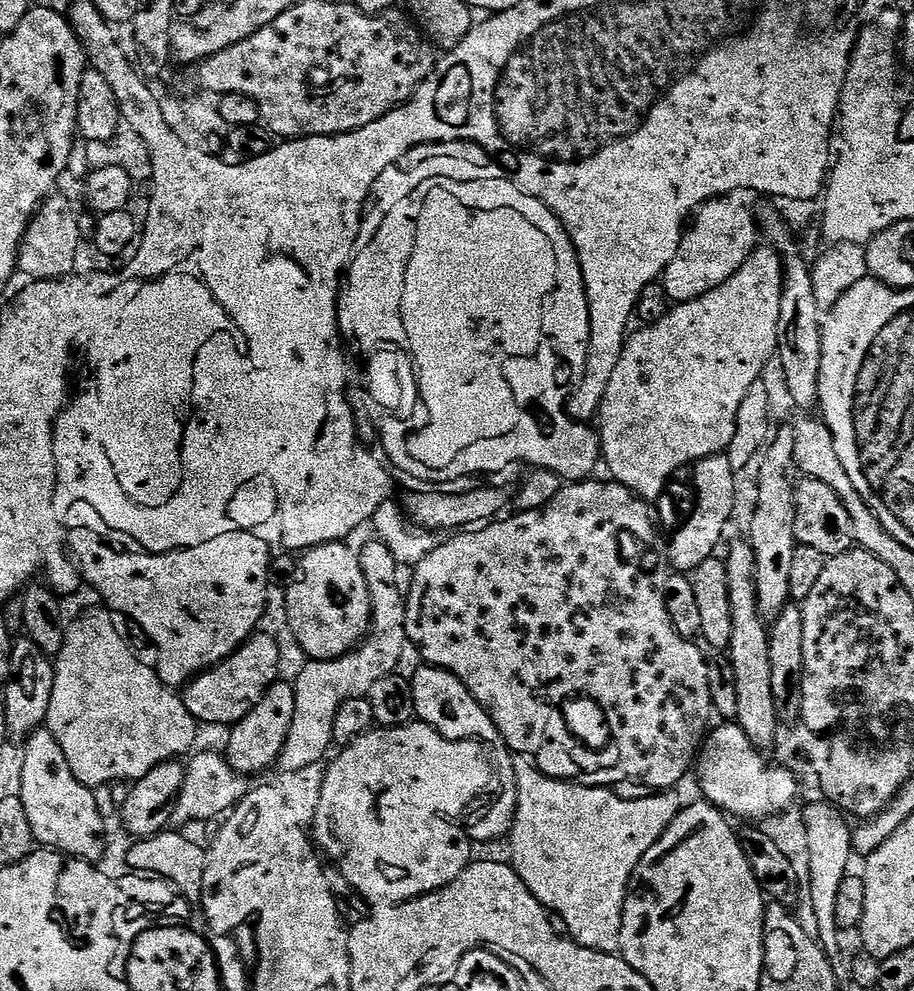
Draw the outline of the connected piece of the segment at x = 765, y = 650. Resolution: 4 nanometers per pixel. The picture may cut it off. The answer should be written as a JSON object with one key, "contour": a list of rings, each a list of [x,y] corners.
{"contour":[[[741,542],[729,550],[726,555],[728,566],[728,593],[730,594],[730,618],[732,619],[732,629],[730,630],[730,642],[726,649],[726,656],[733,664],[734,679],[737,683],[738,712],[734,719],[750,742],[758,750],[771,749],[775,742],[775,732],[778,730],[782,717],[776,703],[774,702],[774,686],[770,686],[770,642],[768,634],[769,625],[760,617],[758,610],[758,598],[756,597],[756,563],[754,562],[754,550],[751,544]]]}

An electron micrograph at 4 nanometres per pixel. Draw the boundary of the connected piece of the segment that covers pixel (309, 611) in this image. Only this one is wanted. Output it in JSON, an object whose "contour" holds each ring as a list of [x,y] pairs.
{"contour":[[[337,542],[307,549],[302,556],[304,561],[300,564],[300,580],[289,586],[288,597],[284,600],[288,607],[288,624],[292,627],[292,636],[300,643],[309,661],[337,660],[357,647],[370,631],[372,603],[366,578],[362,574],[359,555],[353,549],[351,552],[347,546],[347,543]]]}

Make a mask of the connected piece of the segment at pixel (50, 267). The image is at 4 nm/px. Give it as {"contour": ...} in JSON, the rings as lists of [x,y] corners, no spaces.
{"contour":[[[59,194],[49,196],[28,224],[24,241],[20,244],[19,271],[25,272],[33,281],[62,280],[65,276],[73,275],[77,271],[76,256],[78,260],[82,252],[80,232],[82,224],[71,202]]]}

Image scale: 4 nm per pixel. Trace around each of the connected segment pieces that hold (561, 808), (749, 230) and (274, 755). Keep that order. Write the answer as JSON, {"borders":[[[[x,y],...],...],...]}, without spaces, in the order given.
{"borders":[[[[515,755],[512,760],[514,791],[517,794],[516,814],[510,833],[513,870],[522,882],[526,882],[530,894],[538,898],[540,905],[547,908],[561,925],[564,923],[568,927],[567,935],[576,943],[599,952],[619,953],[624,899],[628,897],[638,862],[642,862],[646,850],[662,838],[680,811],[694,803],[698,796],[697,785],[681,782],[655,794],[644,794],[648,796],[642,798],[622,798],[601,786],[547,776],[531,757]]],[[[722,196],[701,204],[686,231],[672,261],[662,277],[664,292],[676,304],[702,298],[710,290],[722,286],[750,258],[758,246],[758,220],[740,198]]],[[[278,680],[268,689],[266,695],[255,704],[250,714],[232,726],[230,743],[224,753],[228,764],[236,772],[247,776],[254,776],[271,765],[273,767],[279,761],[286,738],[289,736],[295,709],[295,687],[289,681],[286,683],[283,680]]]]}

